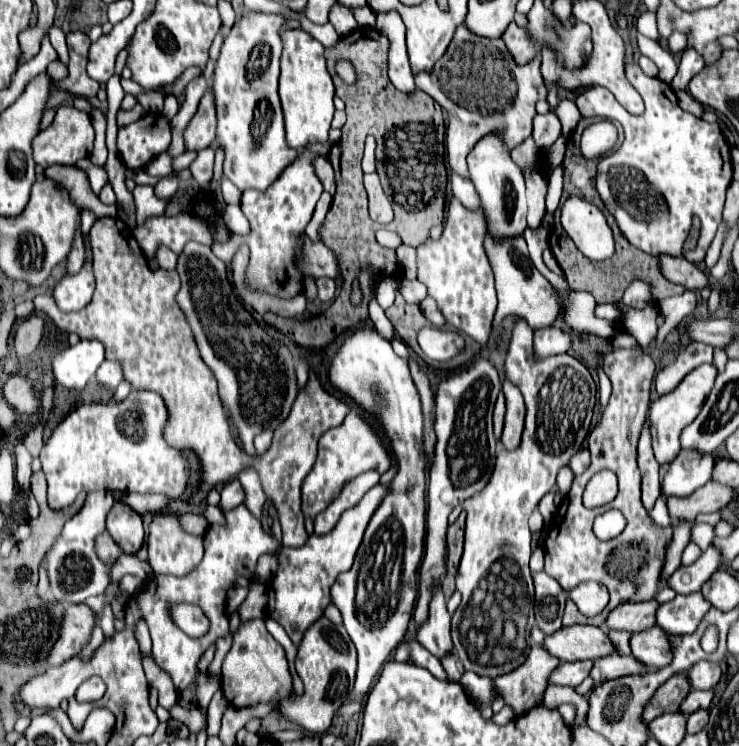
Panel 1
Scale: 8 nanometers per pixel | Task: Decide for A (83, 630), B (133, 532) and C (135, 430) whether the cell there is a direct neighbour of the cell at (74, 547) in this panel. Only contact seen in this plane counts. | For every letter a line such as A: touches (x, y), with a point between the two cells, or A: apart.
A: touches (75, 603)
B: touches (108, 514)
C: touches (101, 489)

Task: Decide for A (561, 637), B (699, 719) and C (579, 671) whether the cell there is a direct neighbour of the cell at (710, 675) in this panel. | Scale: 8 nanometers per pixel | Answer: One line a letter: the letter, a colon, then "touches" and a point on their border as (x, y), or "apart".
A: apart
B: apart
C: apart

